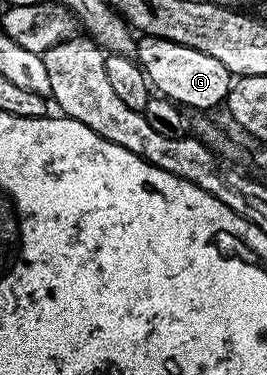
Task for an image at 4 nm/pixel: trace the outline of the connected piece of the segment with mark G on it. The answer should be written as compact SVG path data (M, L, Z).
M143 35L135 44L134 58L137 60L139 68L147 75L147 82L162 98L178 103L180 108L196 107L199 113L207 113L210 107L215 107L226 100L228 93L233 86L233 76L221 61L216 61L214 57L209 57L209 53L200 53L197 49L189 49L189 45L177 45L177 41L165 41L161 37Z

